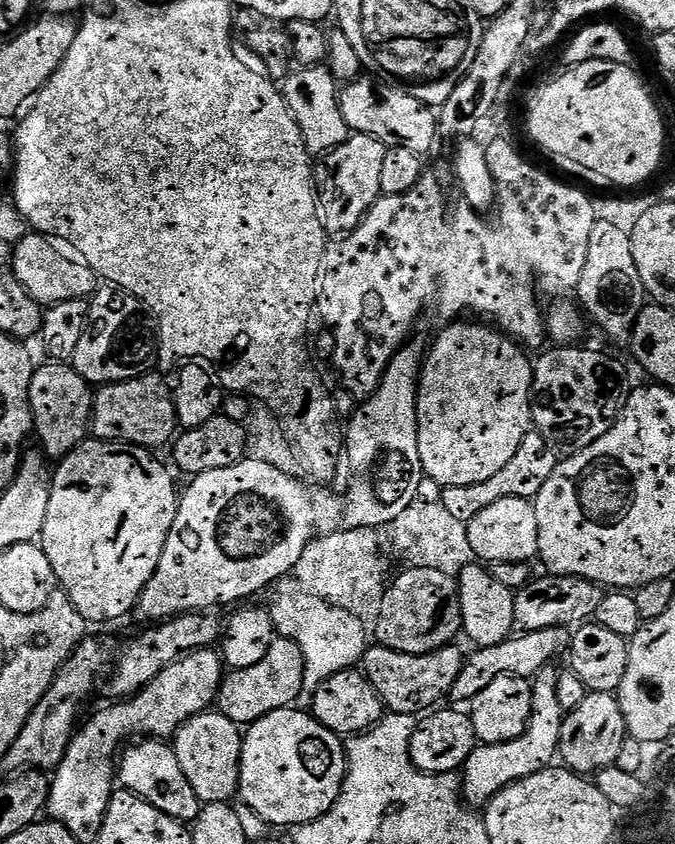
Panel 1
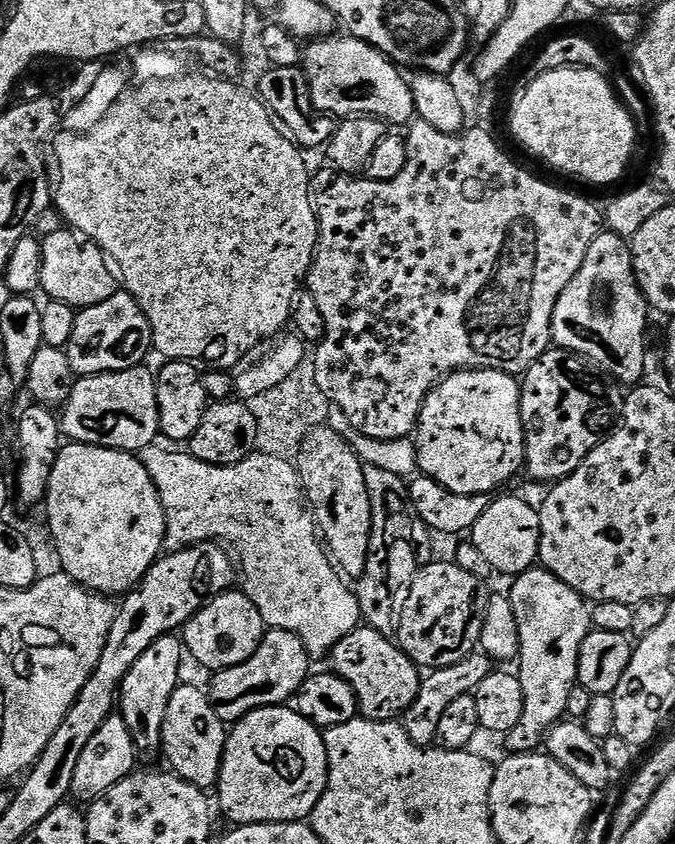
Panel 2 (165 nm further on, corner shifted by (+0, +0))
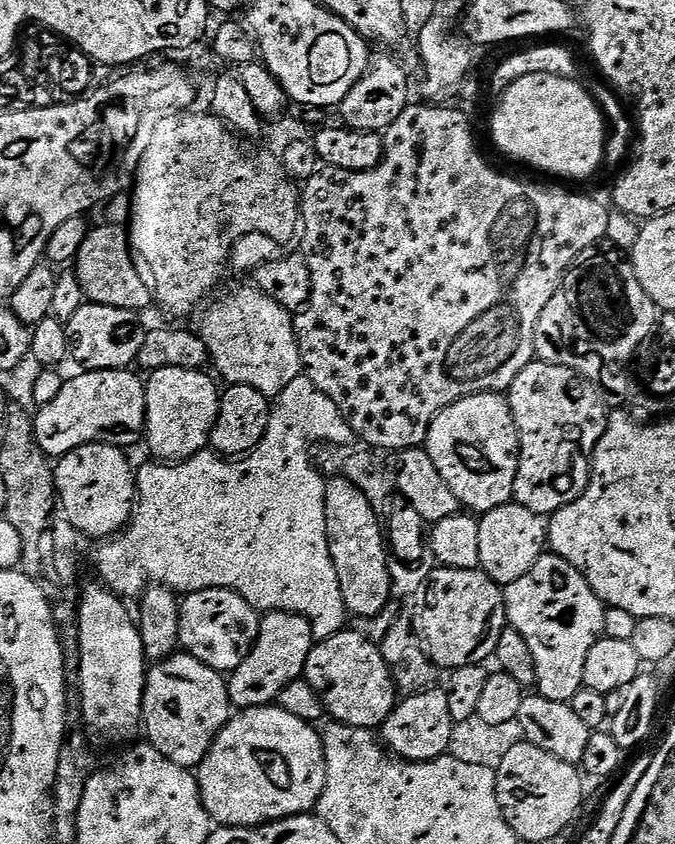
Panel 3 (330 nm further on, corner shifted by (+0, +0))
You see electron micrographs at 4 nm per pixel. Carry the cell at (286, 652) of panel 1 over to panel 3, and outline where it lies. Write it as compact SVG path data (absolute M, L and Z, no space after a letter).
M270 612L260 621L258 638L250 650L250 654L227 677L228 702L233 709L263 708L279 701L282 690L290 686L290 682L301 679L306 666L306 658L310 658L312 639L312 623L305 616L293 612Z

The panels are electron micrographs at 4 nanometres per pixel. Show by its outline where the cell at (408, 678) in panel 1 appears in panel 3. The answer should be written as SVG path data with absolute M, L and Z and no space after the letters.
M345 630L330 638L313 643L310 658L306 658L306 666L302 679L310 682L324 703L324 711L337 724L358 726L359 728L379 729L381 724L390 718L390 714L398 703L398 689L392 681L390 666L386 666L386 658L382 658L379 643L374 639L367 640L360 632Z

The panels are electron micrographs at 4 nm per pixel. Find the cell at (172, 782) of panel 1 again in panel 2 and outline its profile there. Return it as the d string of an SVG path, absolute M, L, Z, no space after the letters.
M169 634L158 638L158 642L150 642L147 650L142 650L138 662L130 666L126 678L120 684L118 697L118 715L126 722L130 736L134 738L134 746L138 750L161 747L162 726L166 722L166 706L170 706L170 698L174 690L180 687L180 667L186 661L186 649L179 635Z

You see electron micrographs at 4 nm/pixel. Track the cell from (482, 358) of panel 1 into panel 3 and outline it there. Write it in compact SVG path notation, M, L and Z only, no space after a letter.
M479 392L446 406L446 410L439 412L428 427L426 451L430 454L430 462L438 466L438 474L442 474L446 486L450 486L454 498L458 498L460 505L469 513L483 514L503 504L513 503L512 491L520 461L520 439L507 395Z

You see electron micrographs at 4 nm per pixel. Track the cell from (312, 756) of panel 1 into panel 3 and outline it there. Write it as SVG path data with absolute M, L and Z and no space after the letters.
M279 706L245 708L229 719L228 725L216 736L206 758L196 772L200 797L217 825L225 828L254 828L287 816L311 813L320 801L326 786L326 758L324 741L319 731L294 714L286 714Z

